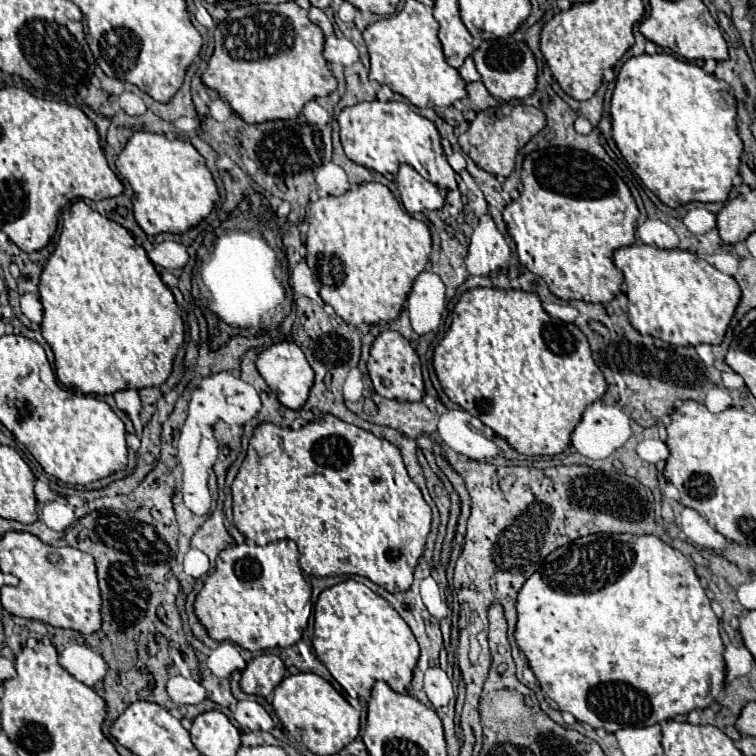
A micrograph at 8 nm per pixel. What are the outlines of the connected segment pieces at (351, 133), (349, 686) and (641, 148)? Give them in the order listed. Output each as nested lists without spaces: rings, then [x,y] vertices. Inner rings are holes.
[[[361,102],[355,106],[343,108],[339,114],[341,126],[341,144],[345,154],[367,168],[373,168],[381,174],[397,174],[401,164],[411,164],[425,180],[433,182],[443,190],[457,190],[457,174],[449,166],[441,136],[431,120],[415,114],[405,102]]]
[[[345,580],[319,594],[313,616],[315,654],[348,695],[369,700],[377,680],[387,682],[399,694],[407,692],[419,658],[419,644],[411,628],[387,600],[361,582]]]
[[[641,54],[629,58],[617,74],[611,98],[613,140],[643,184],[667,206],[677,208],[687,202],[725,202],[733,178],[739,174],[743,142],[737,136],[737,102],[725,80],[707,74],[701,66],[679,60],[671,54]]]

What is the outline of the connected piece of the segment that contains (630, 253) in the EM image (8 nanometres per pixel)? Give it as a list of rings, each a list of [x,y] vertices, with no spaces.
[[[643,242],[615,250],[613,262],[625,276],[629,322],[635,330],[673,346],[697,346],[701,342],[715,346],[723,342],[741,300],[741,290],[733,276],[719,272],[693,252],[661,250]]]

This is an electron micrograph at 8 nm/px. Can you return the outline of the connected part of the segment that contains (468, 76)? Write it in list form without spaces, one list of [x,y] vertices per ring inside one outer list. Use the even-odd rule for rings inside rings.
[[[467,58],[465,64],[463,64],[458,71],[463,80],[469,80],[469,82],[479,82],[479,80],[481,80],[481,76],[479,76],[479,72],[475,70],[475,64],[473,64],[471,58]]]

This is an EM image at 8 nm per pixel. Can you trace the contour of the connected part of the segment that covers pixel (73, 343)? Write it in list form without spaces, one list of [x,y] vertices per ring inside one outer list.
[[[83,200],[63,212],[61,238],[43,266],[39,296],[43,304],[43,338],[55,354],[55,372],[65,388],[105,396],[127,388],[159,386],[169,378],[173,358],[185,334],[173,293],[163,284],[147,252],[133,240],[129,230],[91,210]]]

